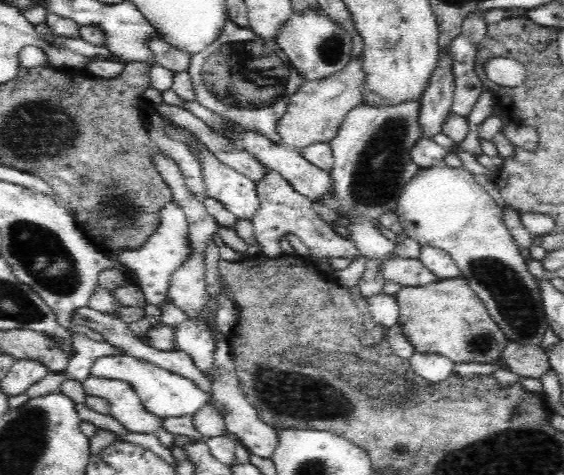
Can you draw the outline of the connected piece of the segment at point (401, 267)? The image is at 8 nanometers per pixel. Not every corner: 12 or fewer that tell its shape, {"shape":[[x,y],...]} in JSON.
{"shape":[[391,256],[381,263],[386,283],[423,287],[438,277],[420,259]]}

